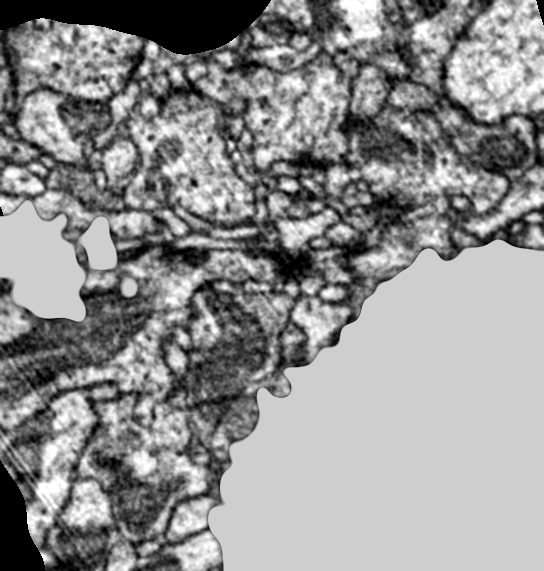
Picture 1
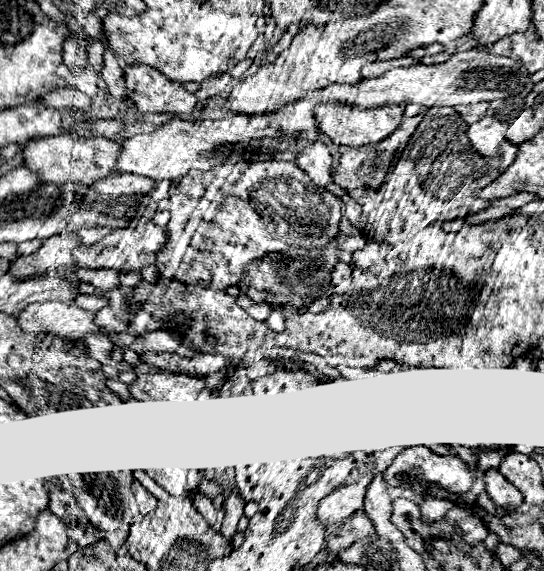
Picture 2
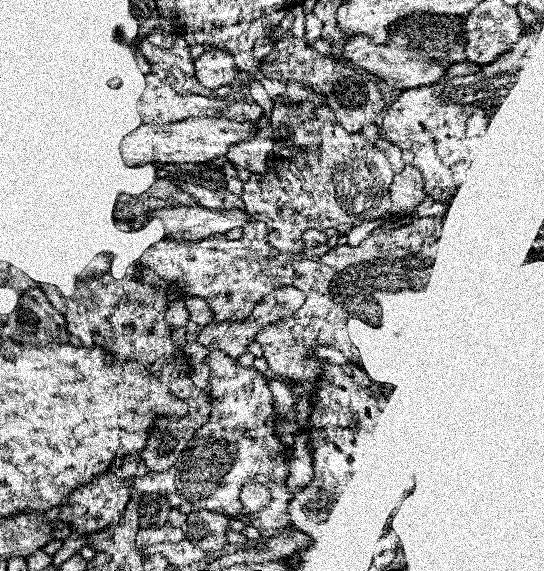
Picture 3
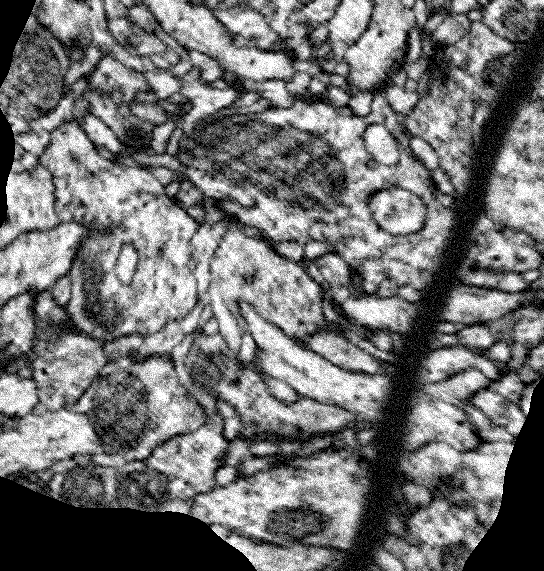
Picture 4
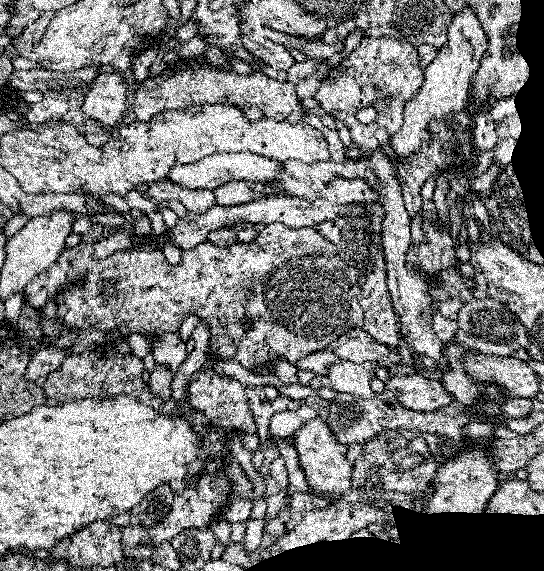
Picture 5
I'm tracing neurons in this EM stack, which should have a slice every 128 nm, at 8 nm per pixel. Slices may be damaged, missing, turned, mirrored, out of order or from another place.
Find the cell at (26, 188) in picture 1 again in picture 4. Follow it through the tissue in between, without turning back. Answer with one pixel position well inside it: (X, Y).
(191, 26)

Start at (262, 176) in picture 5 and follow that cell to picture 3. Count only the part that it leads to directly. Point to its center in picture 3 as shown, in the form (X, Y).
(253, 157)

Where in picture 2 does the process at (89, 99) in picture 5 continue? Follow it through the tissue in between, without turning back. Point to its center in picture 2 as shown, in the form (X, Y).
(149, 90)

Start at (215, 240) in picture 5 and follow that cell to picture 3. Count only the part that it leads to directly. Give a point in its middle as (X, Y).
(312, 238)

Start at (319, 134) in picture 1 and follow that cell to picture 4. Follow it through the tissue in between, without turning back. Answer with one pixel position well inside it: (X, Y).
(488, 66)

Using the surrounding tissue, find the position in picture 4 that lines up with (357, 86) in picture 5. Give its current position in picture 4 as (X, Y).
(147, 287)

